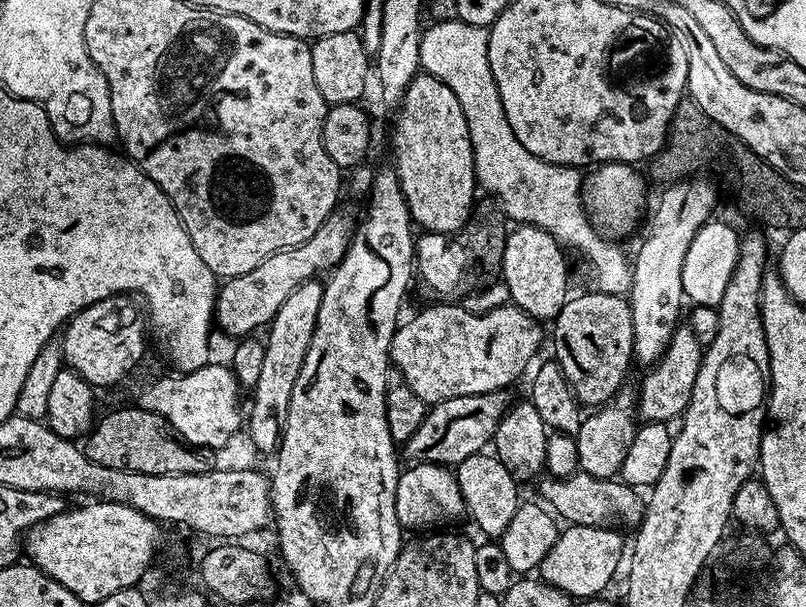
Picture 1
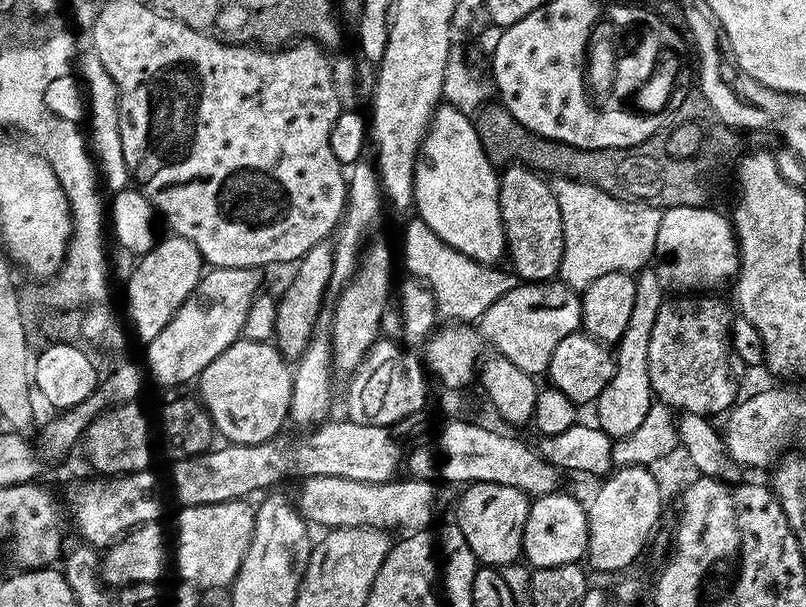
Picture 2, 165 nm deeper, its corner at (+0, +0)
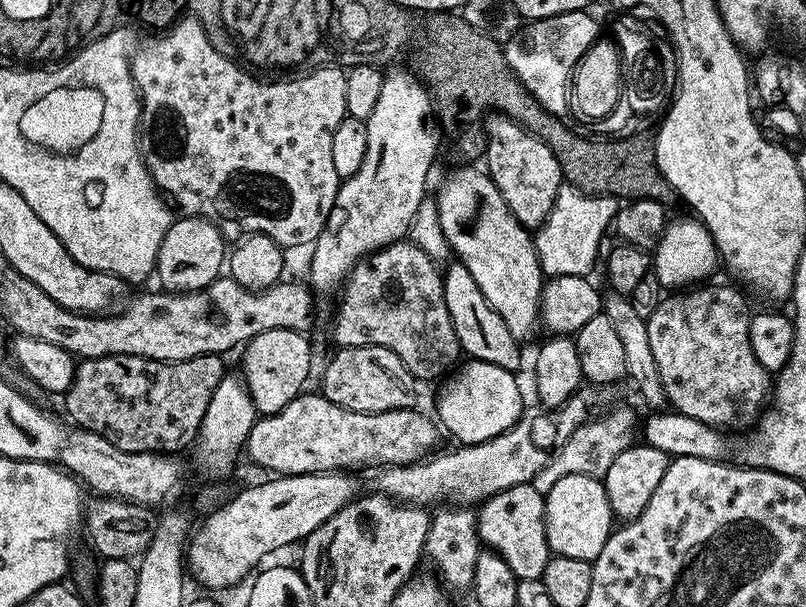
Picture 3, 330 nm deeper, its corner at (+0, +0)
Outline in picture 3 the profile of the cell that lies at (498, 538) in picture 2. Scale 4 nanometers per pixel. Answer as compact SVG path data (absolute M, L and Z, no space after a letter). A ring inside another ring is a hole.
M532 483L510 486L510 490L502 490L483 501L476 512L481 545L506 558L506 566L514 570L517 580L539 580L546 570L550 553L546 542L544 498L545 495L539 493Z

